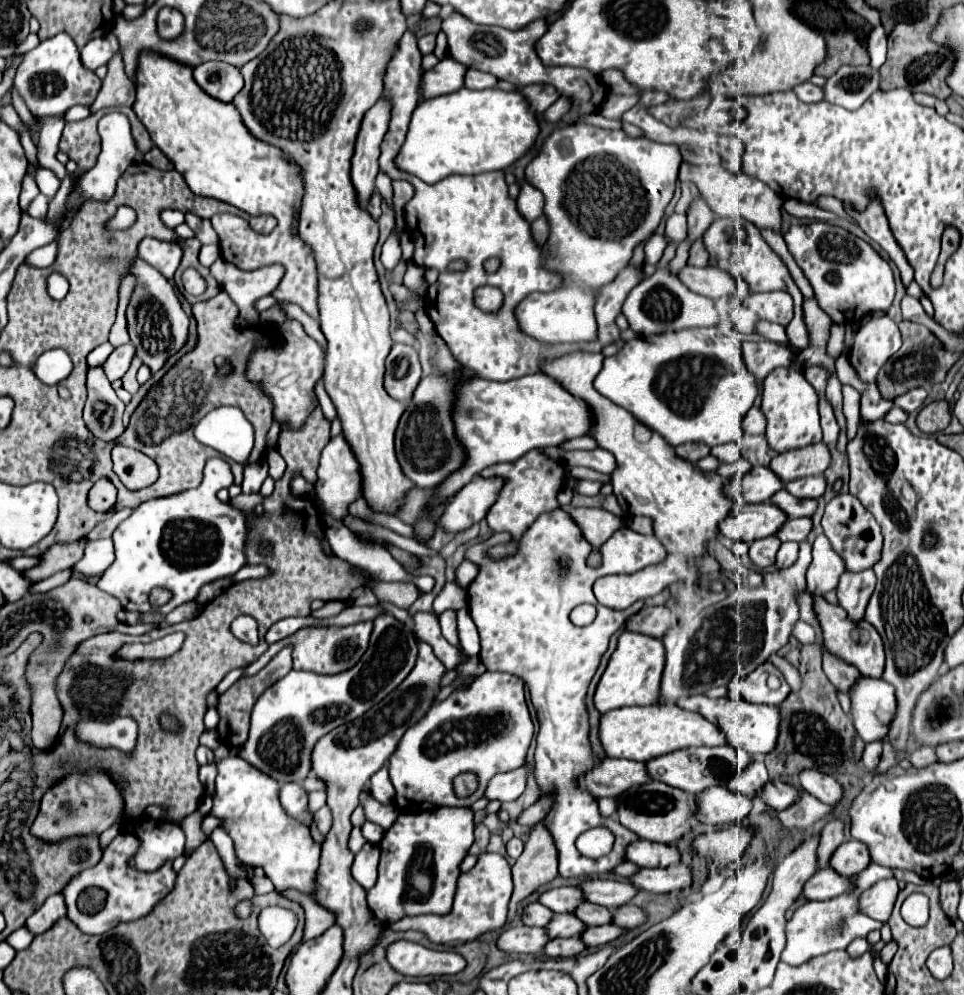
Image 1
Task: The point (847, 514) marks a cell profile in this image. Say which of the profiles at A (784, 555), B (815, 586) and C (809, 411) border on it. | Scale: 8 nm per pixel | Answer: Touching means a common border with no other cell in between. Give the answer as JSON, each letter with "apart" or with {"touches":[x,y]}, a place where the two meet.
{"A":"apart","B":{"touches":[835,551]},"C":"apart"}

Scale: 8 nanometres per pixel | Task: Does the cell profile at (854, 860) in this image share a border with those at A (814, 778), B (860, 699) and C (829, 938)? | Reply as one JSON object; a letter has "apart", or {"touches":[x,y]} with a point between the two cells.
{"A":"apart","B":"apart","C":{"touches":[861,871]}}

